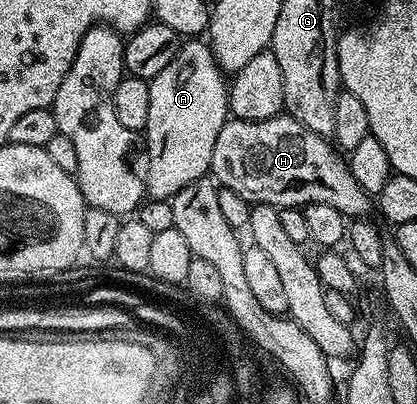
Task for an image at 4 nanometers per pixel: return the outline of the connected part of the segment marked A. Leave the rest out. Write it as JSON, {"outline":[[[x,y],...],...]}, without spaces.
{"outline":[[[199,37],[188,38],[175,59],[149,82],[149,121],[145,128],[147,195],[170,200],[185,185],[210,172],[217,133],[229,118],[229,83],[210,46]]]}

